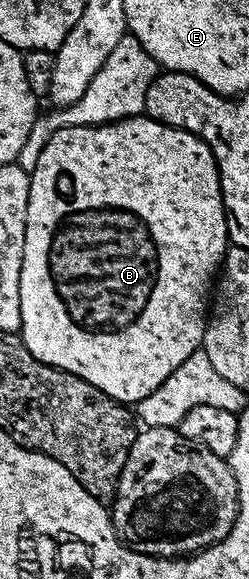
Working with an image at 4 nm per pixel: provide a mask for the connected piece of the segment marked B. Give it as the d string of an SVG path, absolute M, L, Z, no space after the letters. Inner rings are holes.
M147 117L119 119L116 123L100 123L97 127L63 127L48 138L46 149L38 153L38 165L34 165L30 172L30 182L32 188L26 205L26 237L20 274L20 338L38 361L88 379L90 385L102 389L102 393L119 403L141 403L203 344L206 308L210 303L208 286L211 283L213 286L214 276L221 270L228 254L228 213L224 210L220 188L220 166L210 145L181 127L171 127ZM122 169L124 181L114 181L112 173L122 173Z

